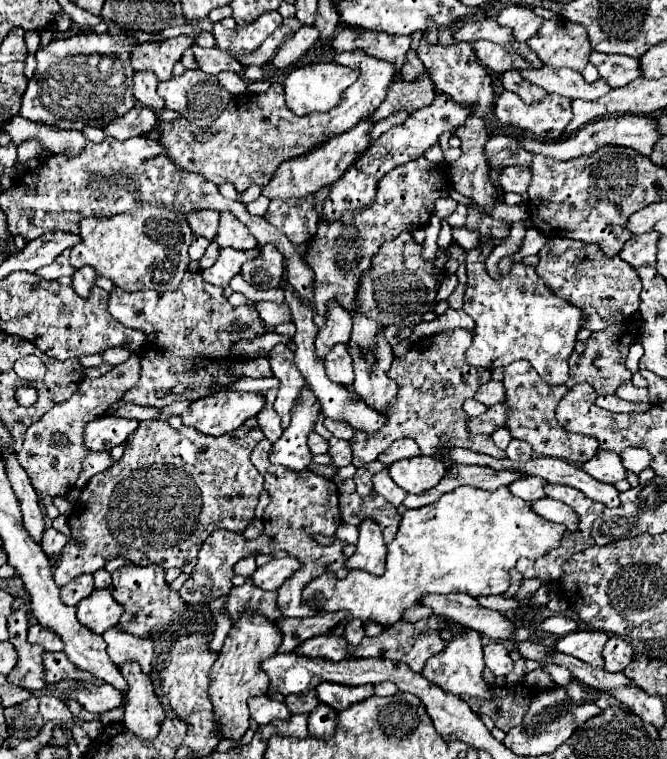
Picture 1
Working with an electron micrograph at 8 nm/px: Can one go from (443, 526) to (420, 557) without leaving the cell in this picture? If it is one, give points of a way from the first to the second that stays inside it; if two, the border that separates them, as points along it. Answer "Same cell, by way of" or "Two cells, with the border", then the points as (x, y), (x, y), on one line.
Same cell, by way of (428, 539)

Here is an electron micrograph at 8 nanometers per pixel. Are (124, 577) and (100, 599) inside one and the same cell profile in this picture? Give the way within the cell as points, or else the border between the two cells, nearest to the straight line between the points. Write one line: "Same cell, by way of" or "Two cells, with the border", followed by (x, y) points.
Two cells, with the border (110, 589), (113, 598), (123, 607), (123, 613), (121, 614), (119, 623), (116, 625), (116, 627)

